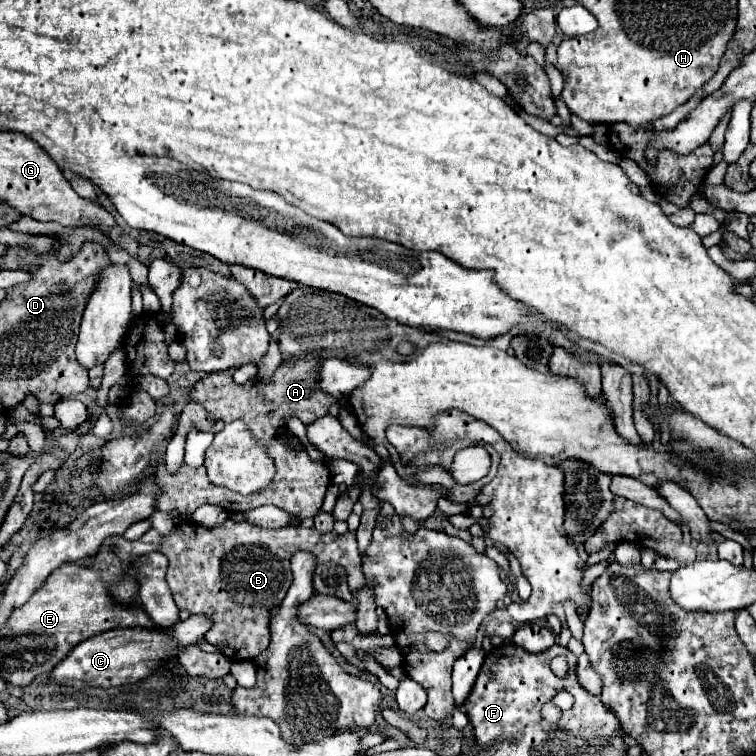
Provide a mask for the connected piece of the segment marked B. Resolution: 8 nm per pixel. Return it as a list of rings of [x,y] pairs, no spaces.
[[[227,520],[225,526],[205,530],[205,526],[197,526],[193,522],[183,522],[179,528],[173,530],[171,536],[163,538],[161,552],[169,558],[169,570],[167,570],[167,584],[171,588],[171,594],[175,598],[175,604],[179,610],[187,610],[191,614],[203,614],[213,618],[213,628],[207,634],[207,642],[217,646],[229,660],[253,660],[257,654],[267,650],[269,646],[269,610],[275,604],[281,604],[289,586],[291,586],[291,568],[289,560],[295,552],[307,550],[317,556],[319,562],[335,562],[341,564],[349,578],[347,582],[353,586],[353,596],[357,590],[365,586],[365,576],[361,572],[361,554],[357,548],[355,532],[347,530],[345,534],[337,532],[319,532],[315,528],[299,528],[299,526],[287,526],[279,530],[261,528],[249,522],[235,522]]]

